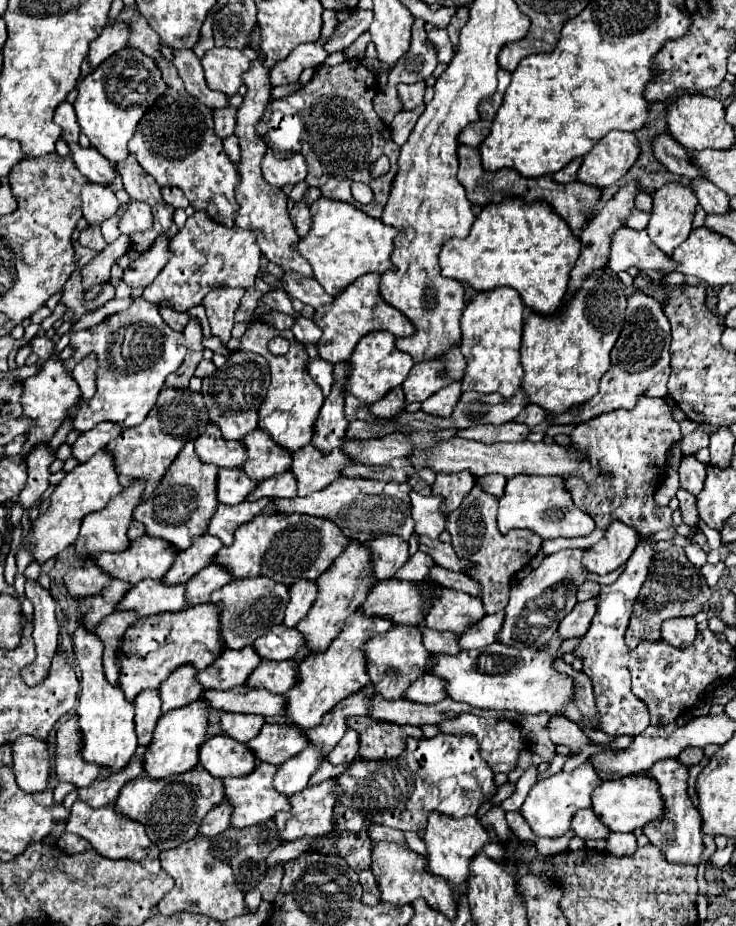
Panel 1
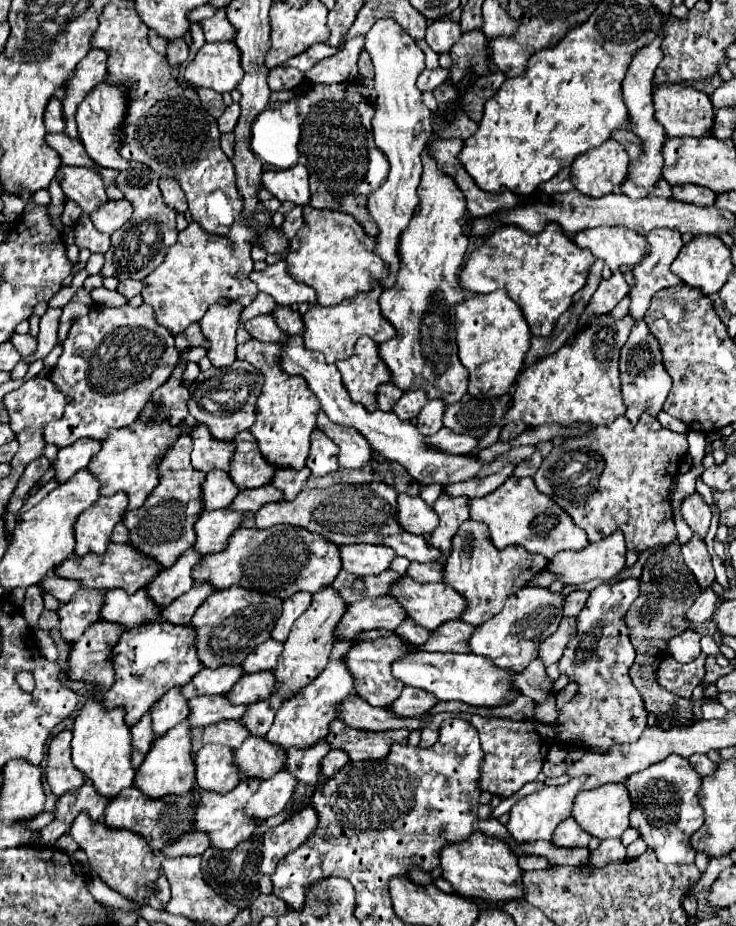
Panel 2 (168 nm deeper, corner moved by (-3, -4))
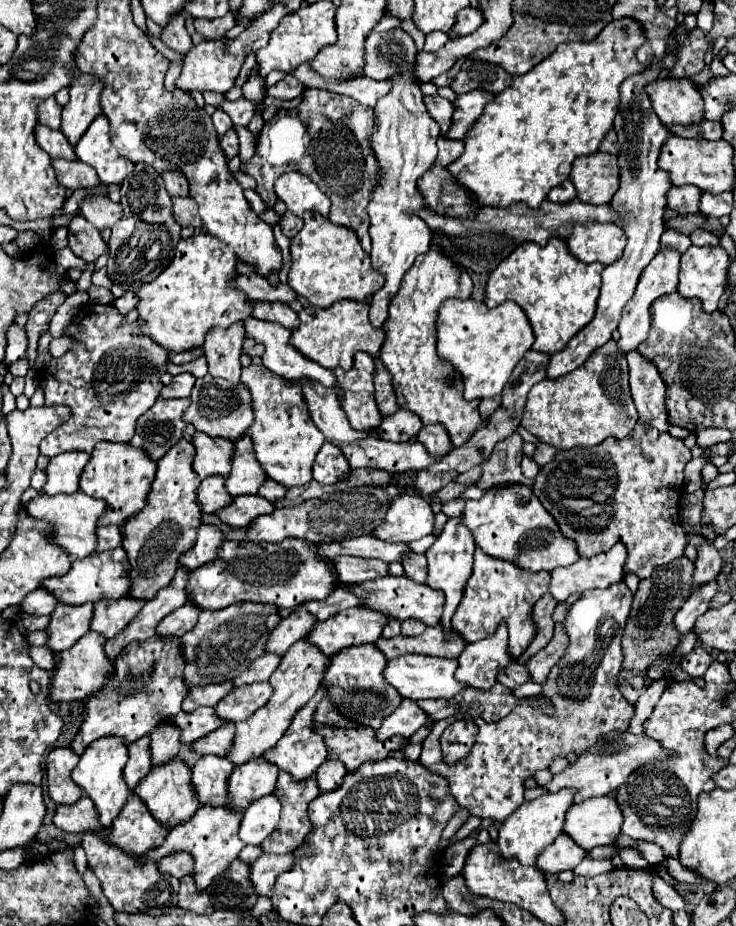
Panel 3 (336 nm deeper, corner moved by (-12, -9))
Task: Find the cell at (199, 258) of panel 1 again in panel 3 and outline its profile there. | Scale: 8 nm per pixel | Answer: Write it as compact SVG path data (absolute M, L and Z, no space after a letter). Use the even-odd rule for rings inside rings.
M209 233L181 239L171 265L157 279L135 291L141 299L137 303L139 317L145 321L137 333L149 335L169 351L179 353L203 345L211 327L229 327L231 323L251 317L251 299L233 287L237 263L235 251Z

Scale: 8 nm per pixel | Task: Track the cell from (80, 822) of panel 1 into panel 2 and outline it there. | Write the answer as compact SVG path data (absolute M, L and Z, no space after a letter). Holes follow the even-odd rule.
M80 812L70 828L70 836L78 842L78 846L86 852L90 870L106 882L112 890L120 892L128 900L136 904L148 904L156 910L164 910L170 900L170 884L164 876L160 860L156 860L150 846L138 834L114 832L100 822L92 822L86 812ZM158 868L158 874L156 874Z

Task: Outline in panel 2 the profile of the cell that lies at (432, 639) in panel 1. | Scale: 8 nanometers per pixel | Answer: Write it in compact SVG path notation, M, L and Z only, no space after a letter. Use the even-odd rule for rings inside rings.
M406 618L394 632L396 636L400 636L402 640L406 642L412 642L412 644L418 644L418 642L424 642L424 638L428 638L428 630L424 630L420 624L412 622L412 618Z

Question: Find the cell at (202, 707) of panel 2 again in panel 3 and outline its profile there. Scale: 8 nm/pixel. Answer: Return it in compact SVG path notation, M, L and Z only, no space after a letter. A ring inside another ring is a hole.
M199 707L193 713L179 711L171 721L175 725L179 725L181 731L183 731L181 733L181 743L193 743L193 741L205 737L207 733L215 731L217 727L225 725L225 721L217 719L215 709L211 709L211 707Z

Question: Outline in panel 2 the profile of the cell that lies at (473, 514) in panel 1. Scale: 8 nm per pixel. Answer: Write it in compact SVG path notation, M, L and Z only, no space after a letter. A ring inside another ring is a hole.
M466 520L452 540L452 552L444 570L444 582L450 584L468 602L460 620L472 626L480 626L494 614L498 614L506 598L512 596L516 590L528 586L534 580L534 576L538 576L548 564L548 560L540 558L540 554L528 554L526 550L496 550L496 546L488 542L486 530L488 528L480 526L480 522Z

